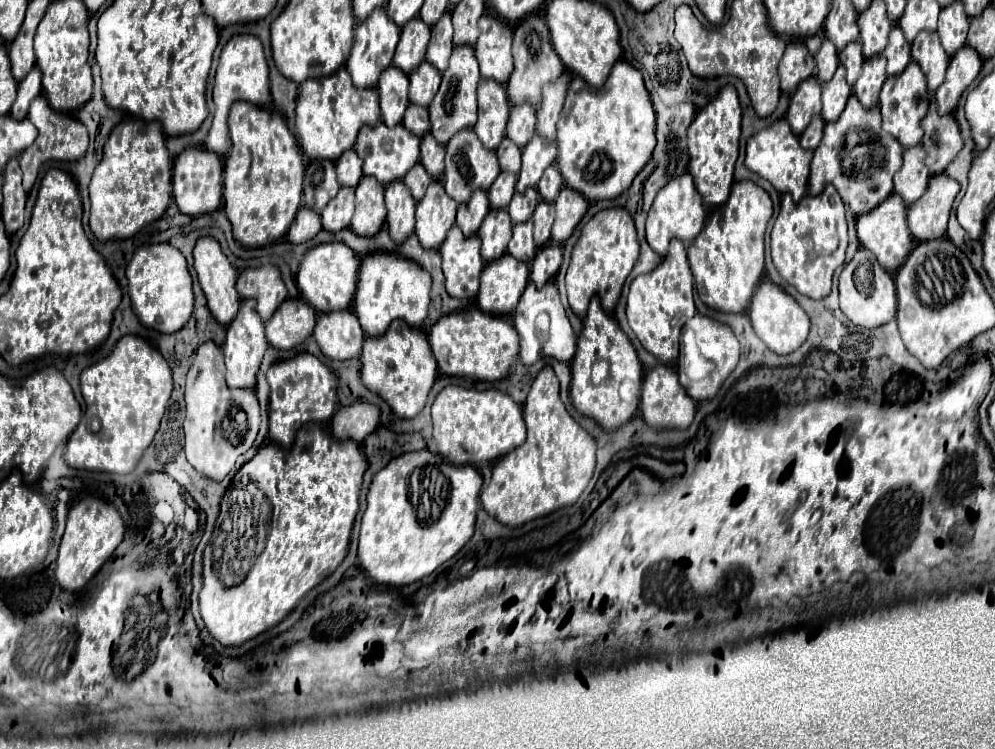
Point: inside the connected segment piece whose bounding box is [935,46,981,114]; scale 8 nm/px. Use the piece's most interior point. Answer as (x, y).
(965, 65)

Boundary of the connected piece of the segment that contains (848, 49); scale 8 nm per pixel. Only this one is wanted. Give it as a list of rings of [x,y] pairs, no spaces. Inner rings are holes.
[[[849,42],[841,52],[839,52],[839,62],[845,66],[847,70],[847,84],[853,86],[857,76],[861,74],[861,66],[865,62],[865,56],[861,52],[861,44],[859,42]]]

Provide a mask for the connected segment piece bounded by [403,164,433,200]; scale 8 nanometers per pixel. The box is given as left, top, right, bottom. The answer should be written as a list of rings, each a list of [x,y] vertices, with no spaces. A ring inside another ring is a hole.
[[[415,164],[415,166],[407,172],[407,176],[403,178],[405,186],[411,190],[411,194],[413,194],[415,200],[421,200],[421,196],[425,196],[425,188],[431,184],[431,180],[433,180],[433,178],[427,174],[427,170],[425,170],[421,164]]]

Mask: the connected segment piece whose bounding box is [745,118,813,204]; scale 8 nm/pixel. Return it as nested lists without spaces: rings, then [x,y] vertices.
[[[781,118],[775,124],[771,124],[769,128],[761,130],[755,136],[749,138],[745,166],[751,172],[759,174],[761,178],[769,180],[777,192],[781,192],[781,194],[789,192],[793,196],[793,202],[797,204],[807,194],[807,178],[809,178],[811,156],[813,156],[813,152],[801,148],[799,138],[789,128],[789,122],[785,118]]]

